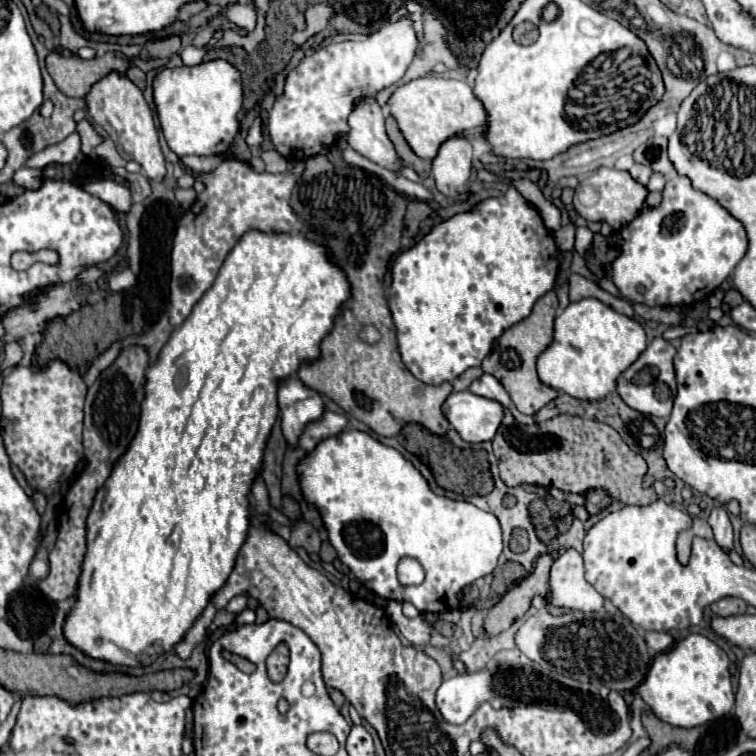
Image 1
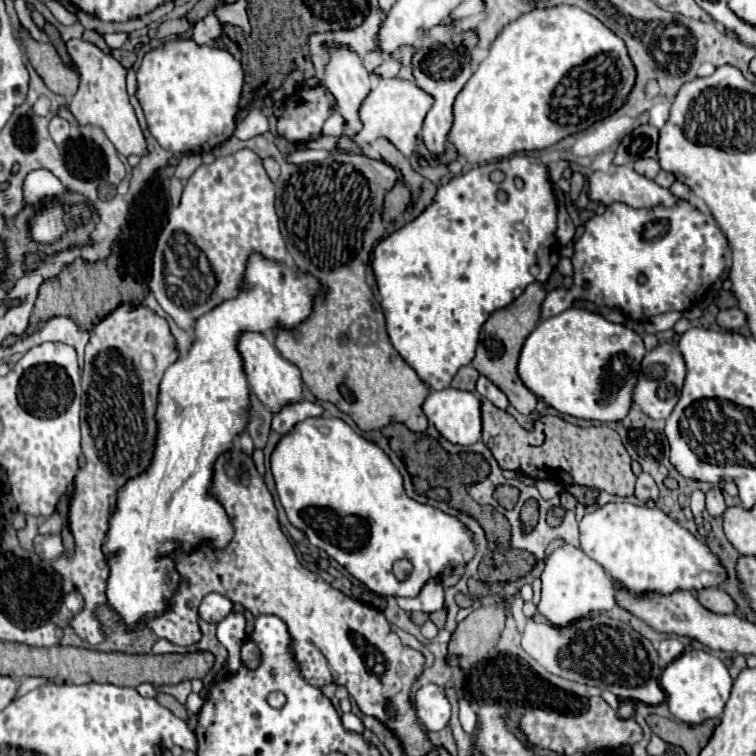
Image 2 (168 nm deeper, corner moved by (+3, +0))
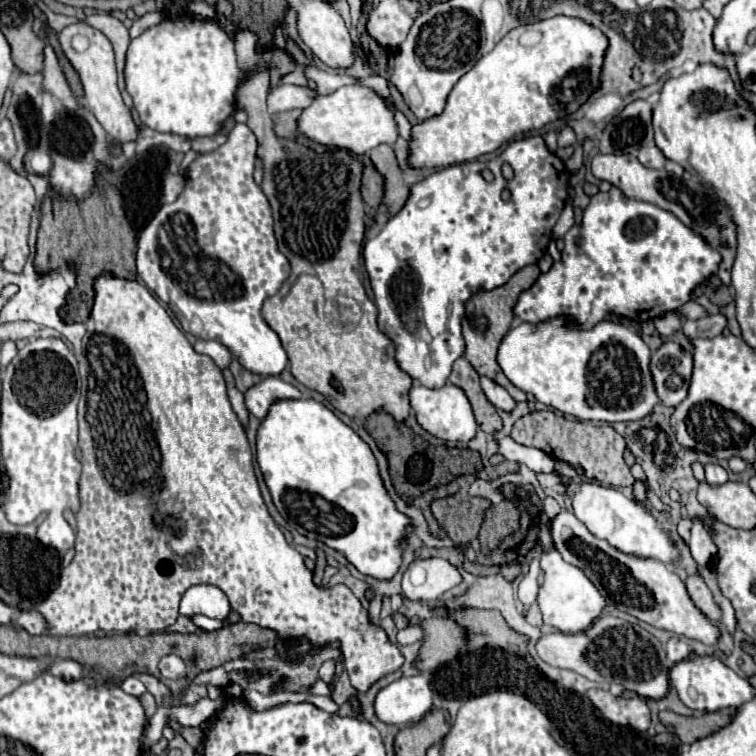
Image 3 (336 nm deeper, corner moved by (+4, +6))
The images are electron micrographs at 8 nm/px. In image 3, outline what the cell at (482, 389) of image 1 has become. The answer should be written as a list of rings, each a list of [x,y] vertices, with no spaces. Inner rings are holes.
[[[481,376],[481,388],[495,408],[499,408],[499,410],[513,410],[515,408],[515,400],[509,396],[509,392],[505,388],[501,388],[499,384],[495,384],[493,380],[489,380],[487,376]]]

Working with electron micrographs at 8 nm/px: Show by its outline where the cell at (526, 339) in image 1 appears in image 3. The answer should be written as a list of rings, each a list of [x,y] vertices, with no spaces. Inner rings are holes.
[[[537,264],[533,266],[525,266],[523,270],[519,270],[505,286],[501,288],[495,288],[491,292],[479,292],[475,294],[469,302],[467,302],[467,316],[463,320],[463,338],[467,342],[467,350],[465,350],[465,358],[471,362],[471,366],[481,374],[481,376],[487,376],[491,380],[495,380],[499,386],[503,386],[515,402],[525,402],[527,396],[523,390],[519,390],[517,386],[513,386],[507,376],[501,372],[501,366],[497,364],[497,348],[501,344],[501,340],[505,338],[505,332],[509,332],[513,320],[515,320],[515,312],[513,312],[513,304],[517,304],[517,296],[523,292],[523,290],[529,290],[537,276],[539,276],[539,268]]]

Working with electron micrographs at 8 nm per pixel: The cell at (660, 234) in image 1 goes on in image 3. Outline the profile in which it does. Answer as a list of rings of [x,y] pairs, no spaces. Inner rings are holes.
[[[615,186],[609,192],[591,196],[591,202],[583,212],[583,224],[579,228],[573,226],[563,240],[565,248],[561,252],[561,262],[555,262],[547,274],[541,274],[515,304],[515,316],[525,322],[535,324],[561,314],[567,314],[577,328],[591,328],[607,314],[619,314],[635,322],[647,322],[665,312],[679,310],[685,302],[689,302],[693,288],[715,274],[721,264],[721,254],[711,248],[703,236],[685,226],[675,214],[649,202],[631,200]]]

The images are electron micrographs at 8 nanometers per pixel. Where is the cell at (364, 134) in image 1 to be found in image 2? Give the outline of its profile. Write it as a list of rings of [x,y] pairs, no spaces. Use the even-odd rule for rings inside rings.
[[[324,44],[328,60],[324,64],[322,84],[332,92],[338,102],[338,108],[348,122],[346,134],[354,134],[358,126],[358,106],[362,98],[370,92],[370,76],[362,64],[362,58],[348,46],[342,44]]]

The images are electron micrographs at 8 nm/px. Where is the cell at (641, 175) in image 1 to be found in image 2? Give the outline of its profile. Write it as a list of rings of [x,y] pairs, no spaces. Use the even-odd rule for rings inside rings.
[[[642,158],[642,160],[634,162],[634,170],[638,170],[638,174],[642,174],[646,178],[656,178],[656,174],[660,172],[660,164],[656,158]]]

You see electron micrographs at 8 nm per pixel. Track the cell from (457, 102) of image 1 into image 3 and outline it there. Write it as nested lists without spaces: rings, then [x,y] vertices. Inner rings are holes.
[[[363,84],[343,86],[331,96],[317,96],[313,104],[303,110],[299,118],[299,130],[319,144],[345,148],[357,156],[369,152],[371,148],[383,142],[393,146],[399,138],[395,122],[395,104]]]

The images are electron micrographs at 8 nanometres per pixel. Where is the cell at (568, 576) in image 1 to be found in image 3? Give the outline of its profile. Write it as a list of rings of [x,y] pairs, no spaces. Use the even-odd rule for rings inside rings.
[[[553,548],[541,556],[541,570],[545,574],[541,594],[537,594],[537,604],[543,614],[543,622],[565,634],[577,634],[589,628],[589,624],[605,608],[605,598],[599,594],[595,584],[577,566],[563,560],[563,556]]]

